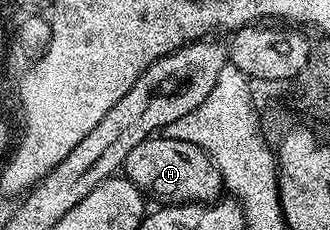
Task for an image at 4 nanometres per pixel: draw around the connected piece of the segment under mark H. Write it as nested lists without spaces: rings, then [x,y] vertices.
[[[150,137],[144,139],[131,153],[127,153],[125,166],[123,168],[124,178],[129,179],[150,200],[158,199],[161,205],[172,205],[175,203],[211,203],[222,194],[223,184],[221,174],[213,160],[203,148],[191,145],[189,140],[175,141],[164,137]]]

